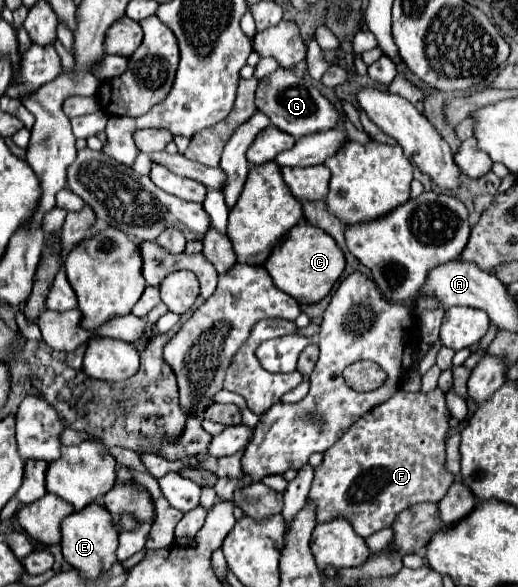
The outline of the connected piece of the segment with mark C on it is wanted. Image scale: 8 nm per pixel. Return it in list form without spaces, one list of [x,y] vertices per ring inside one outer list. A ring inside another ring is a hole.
[[[298,223],[278,241],[264,267],[280,291],[288,293],[298,303],[318,303],[332,291],[334,283],[342,275],[344,255],[326,231],[310,223]]]

